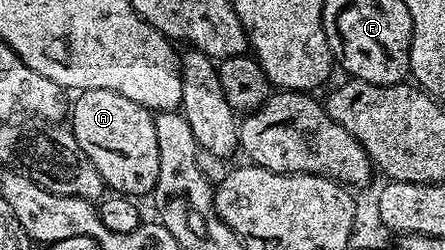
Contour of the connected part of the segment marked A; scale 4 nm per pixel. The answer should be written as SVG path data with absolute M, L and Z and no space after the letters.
M89 89L74 96L69 107L69 126L73 137L77 137L77 145L85 149L85 157L93 161L97 173L101 173L104 184L112 192L128 197L150 196L154 192L157 185L159 150L155 115L147 108L137 105L137 101L129 101L129 97L121 97L121 93L113 93L113 89Z

